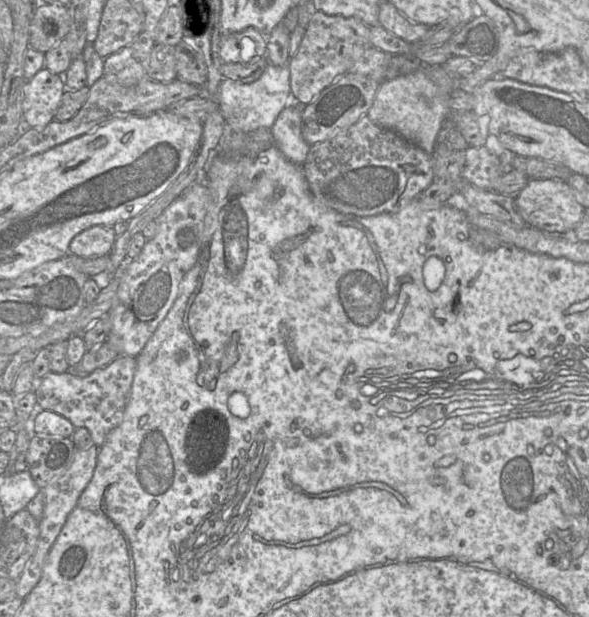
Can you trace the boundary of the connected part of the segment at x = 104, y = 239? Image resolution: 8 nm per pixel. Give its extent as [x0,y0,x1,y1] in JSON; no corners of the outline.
[69,226,117,257]

